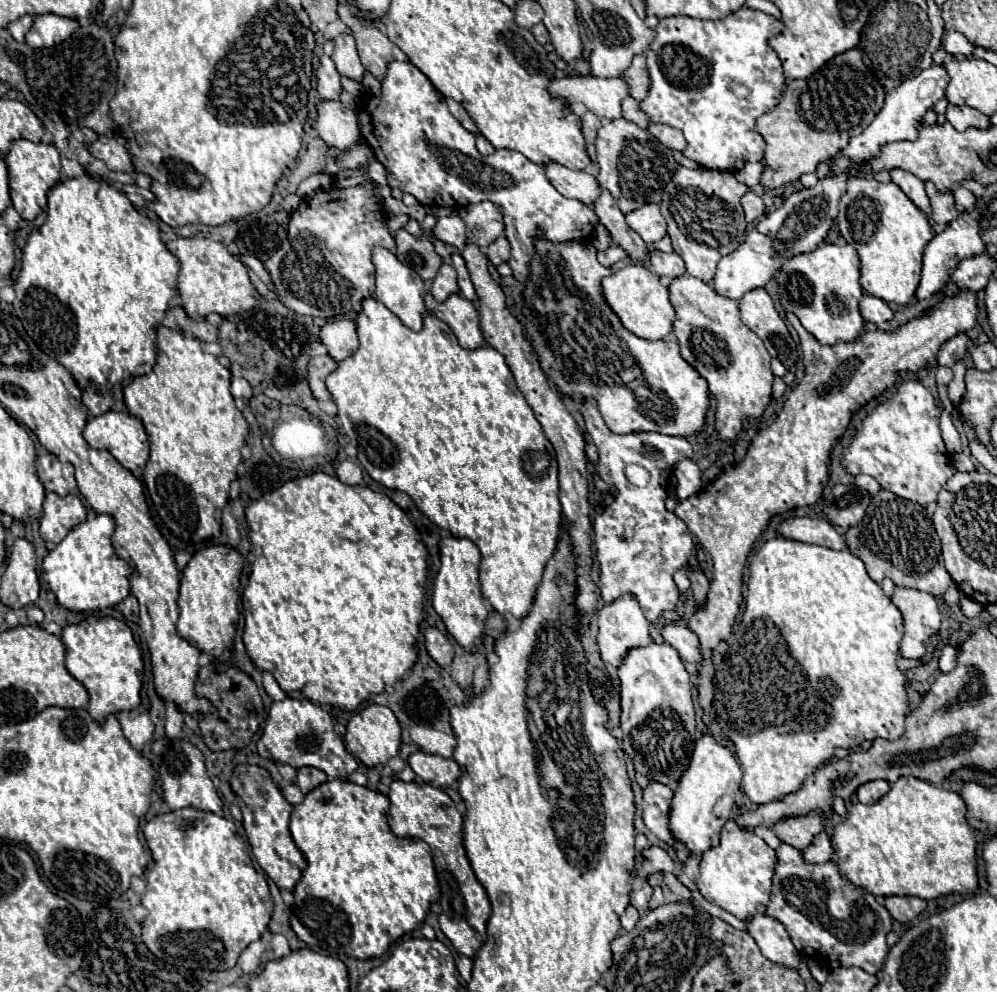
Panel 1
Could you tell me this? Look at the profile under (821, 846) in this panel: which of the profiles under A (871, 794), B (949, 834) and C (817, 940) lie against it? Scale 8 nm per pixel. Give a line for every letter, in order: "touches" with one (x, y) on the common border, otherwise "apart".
A: apart
B: touches (831, 848)
C: touches (812, 863)

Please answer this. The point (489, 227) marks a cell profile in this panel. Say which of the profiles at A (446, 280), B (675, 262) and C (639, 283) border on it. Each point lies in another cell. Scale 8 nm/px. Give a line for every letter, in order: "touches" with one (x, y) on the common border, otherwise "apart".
A: apart
B: apart
C: apart

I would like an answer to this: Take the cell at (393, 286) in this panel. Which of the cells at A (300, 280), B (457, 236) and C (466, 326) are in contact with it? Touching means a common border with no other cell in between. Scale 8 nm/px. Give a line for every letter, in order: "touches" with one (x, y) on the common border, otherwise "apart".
A: touches (374, 264)
B: apart
C: touches (424, 302)

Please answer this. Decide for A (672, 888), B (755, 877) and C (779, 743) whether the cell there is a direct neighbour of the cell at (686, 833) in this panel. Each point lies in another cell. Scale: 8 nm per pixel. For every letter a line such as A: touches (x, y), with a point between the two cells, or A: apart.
A: apart
B: touches (719, 839)
C: touches (740, 769)

